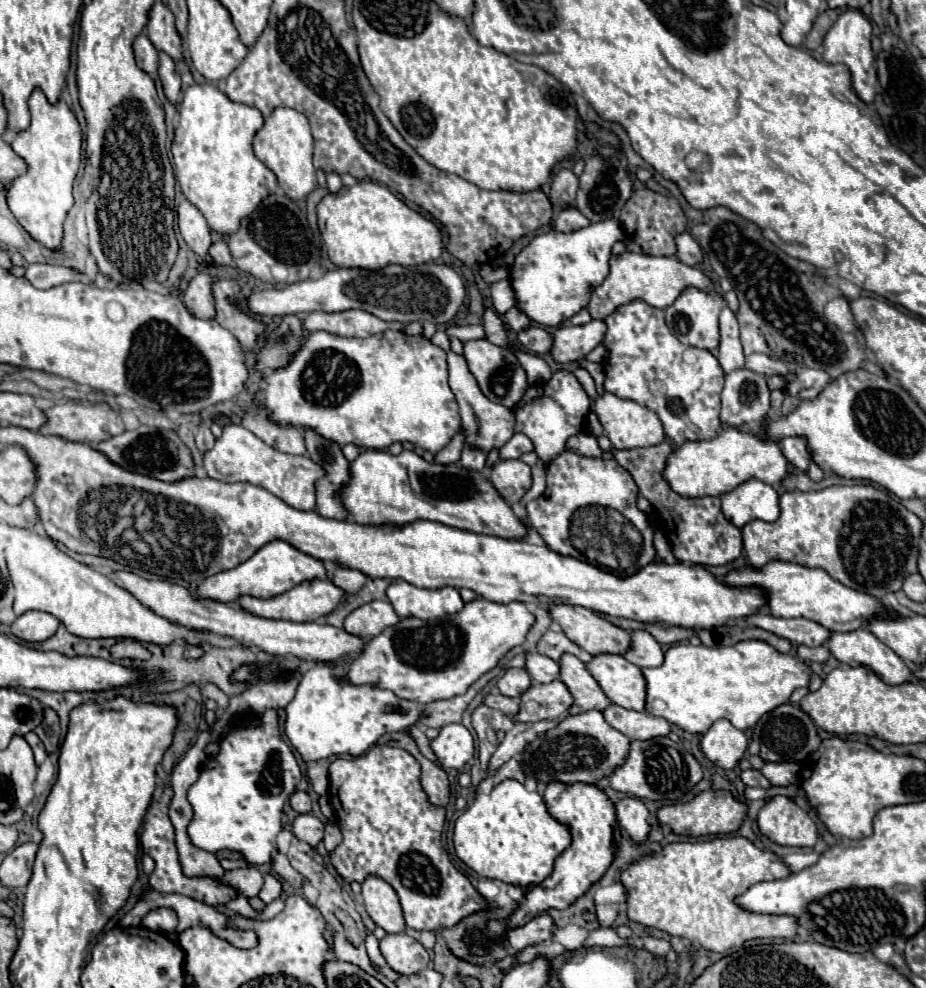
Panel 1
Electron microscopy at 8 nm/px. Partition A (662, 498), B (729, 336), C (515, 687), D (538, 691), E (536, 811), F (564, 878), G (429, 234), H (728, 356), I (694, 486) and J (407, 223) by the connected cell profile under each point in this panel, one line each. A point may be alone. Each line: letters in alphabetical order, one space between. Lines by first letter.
A
B H
C
D
E
F
G J
I

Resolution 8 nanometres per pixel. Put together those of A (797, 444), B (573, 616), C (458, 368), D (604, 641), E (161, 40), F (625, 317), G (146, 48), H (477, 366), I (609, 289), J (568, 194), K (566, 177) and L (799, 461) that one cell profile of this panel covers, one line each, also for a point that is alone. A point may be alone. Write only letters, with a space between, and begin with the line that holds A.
A L
B D
C
E
F
G
H
I
J K

